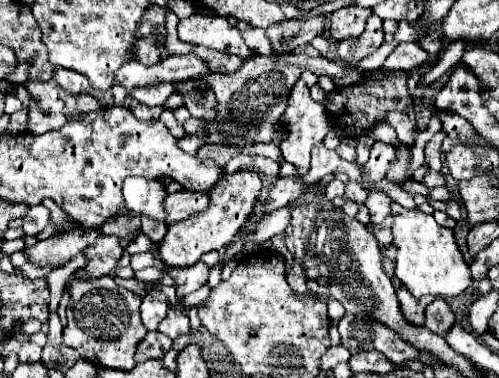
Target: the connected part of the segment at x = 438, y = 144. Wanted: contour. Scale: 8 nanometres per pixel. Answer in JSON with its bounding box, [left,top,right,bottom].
[424,132,444,172]

